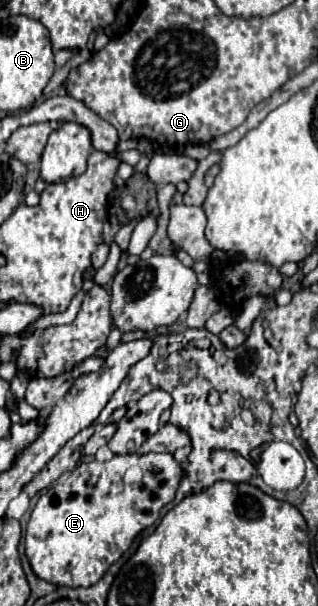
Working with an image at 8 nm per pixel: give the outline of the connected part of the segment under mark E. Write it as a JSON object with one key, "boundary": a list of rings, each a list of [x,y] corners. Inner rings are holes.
{"boundary":[[[170,453],[114,455],[110,461],[84,461],[66,481],[44,491],[26,529],[26,557],[32,571],[66,587],[90,587],[130,549],[134,537],[156,523],[160,509],[174,499],[182,479],[180,463]]]}

